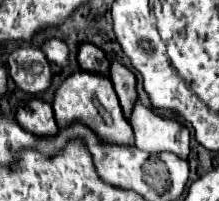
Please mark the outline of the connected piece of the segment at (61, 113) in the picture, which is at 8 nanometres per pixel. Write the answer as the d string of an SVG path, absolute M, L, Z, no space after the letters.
M77 71L69 79L61 83L61 87L55 93L53 99L53 111L59 129L69 127L71 123L83 123L95 131L95 135L101 135L103 143L123 143L123 145L133 145L133 135L131 135L131 125L123 117L119 99L115 95L115 89L109 79L95 75L95 73L85 73Z

